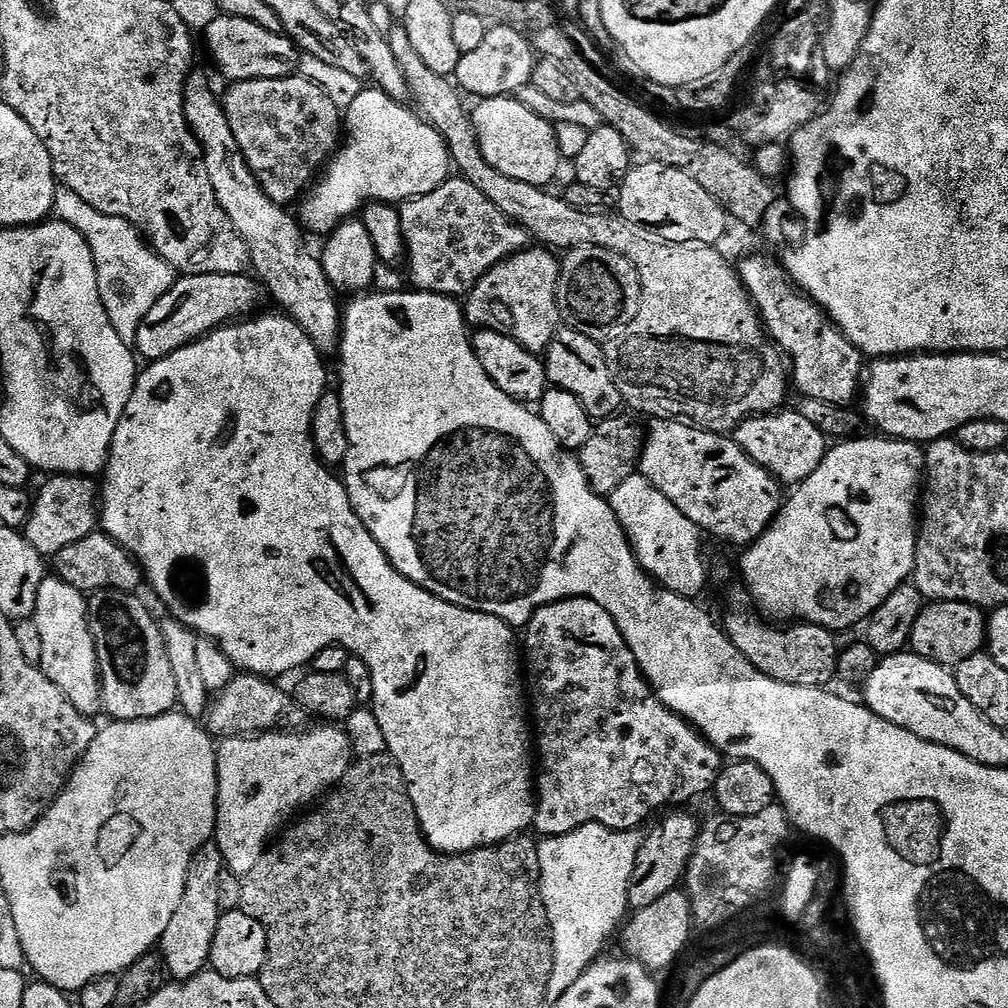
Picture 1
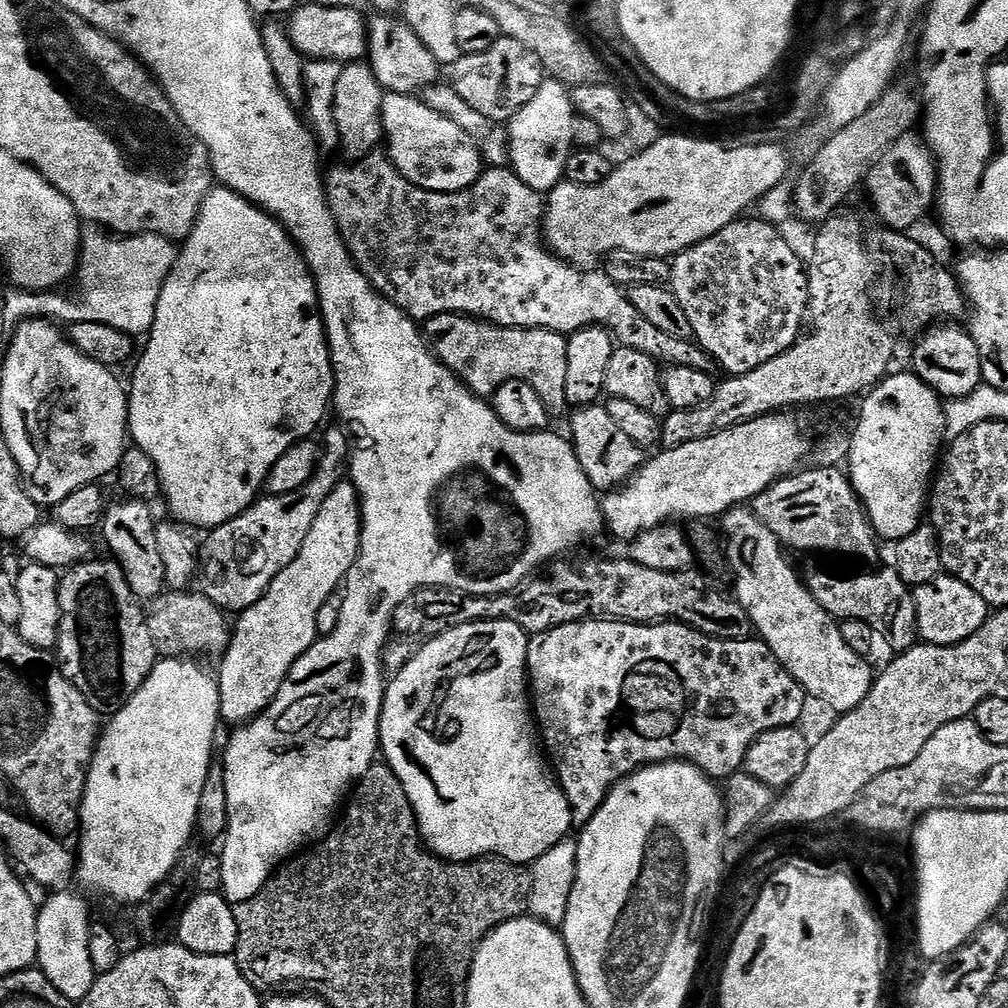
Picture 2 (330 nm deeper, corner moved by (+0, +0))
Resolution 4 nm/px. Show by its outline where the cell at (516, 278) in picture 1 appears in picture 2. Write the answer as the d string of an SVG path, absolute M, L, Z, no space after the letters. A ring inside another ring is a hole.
M435 316L423 321L422 332L431 347L433 356L444 364L465 384L475 396L491 398L506 382L520 380L538 392L549 417L556 418L569 407L566 398L566 350L568 341L561 333L545 328L500 328L470 316Z

